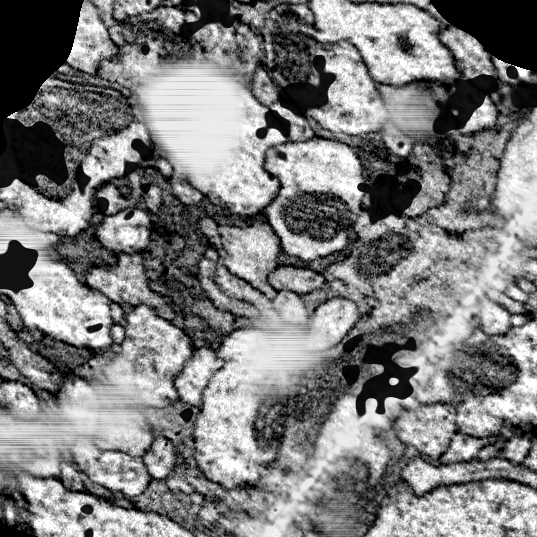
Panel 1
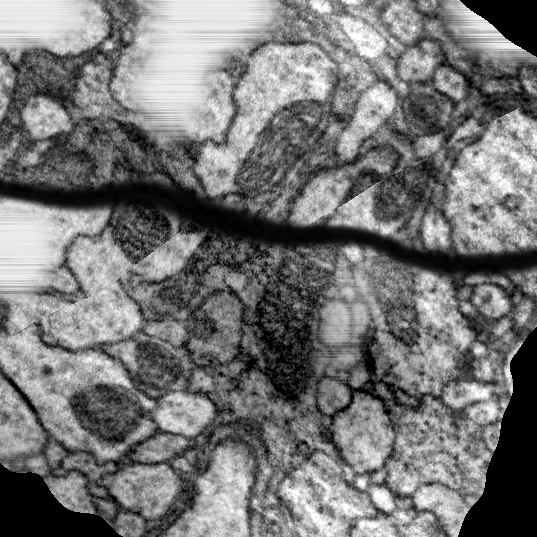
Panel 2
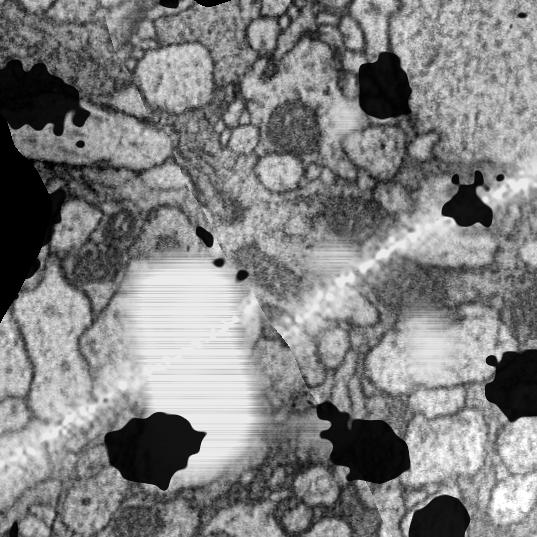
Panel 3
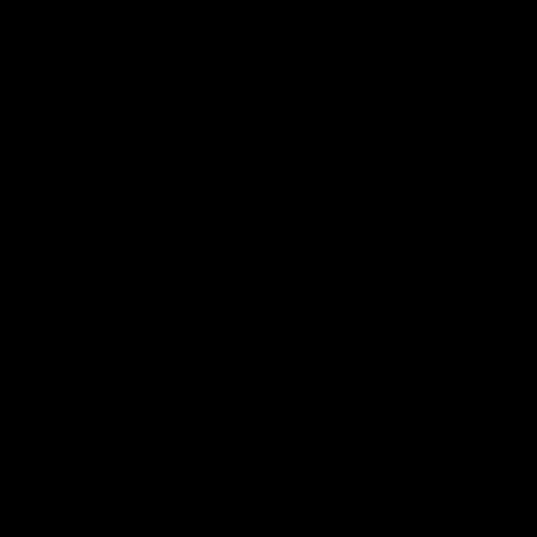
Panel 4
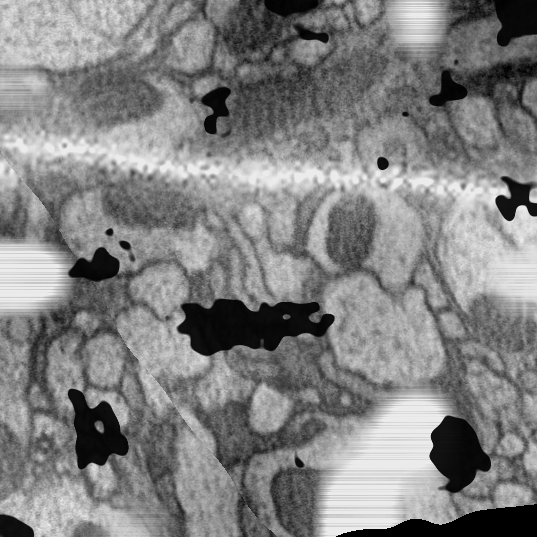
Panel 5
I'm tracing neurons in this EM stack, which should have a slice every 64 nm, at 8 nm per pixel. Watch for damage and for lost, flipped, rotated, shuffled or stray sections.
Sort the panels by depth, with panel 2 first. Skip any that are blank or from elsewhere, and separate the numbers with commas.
2, 5, 1, 3

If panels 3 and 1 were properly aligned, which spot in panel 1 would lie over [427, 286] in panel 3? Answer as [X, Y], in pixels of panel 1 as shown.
[306, 416]

